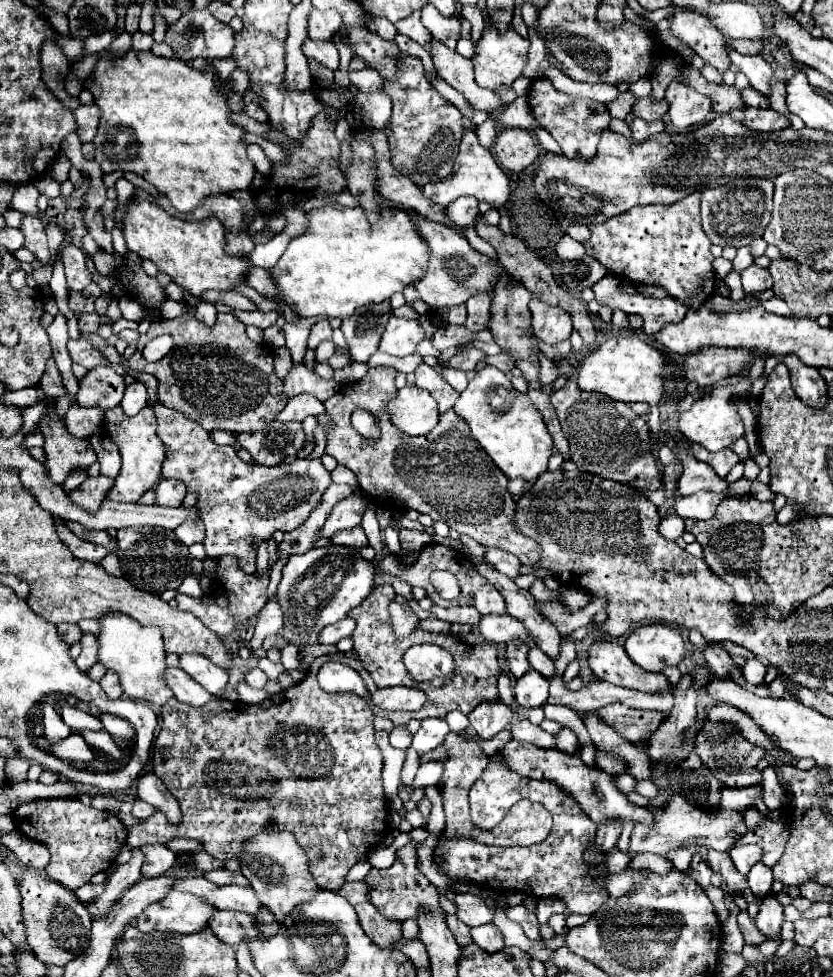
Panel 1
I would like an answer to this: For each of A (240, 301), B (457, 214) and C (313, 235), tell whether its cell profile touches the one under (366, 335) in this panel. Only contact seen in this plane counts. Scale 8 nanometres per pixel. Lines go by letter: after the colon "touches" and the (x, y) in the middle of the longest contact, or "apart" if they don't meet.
A: apart
B: apart
C: touches (367, 306)

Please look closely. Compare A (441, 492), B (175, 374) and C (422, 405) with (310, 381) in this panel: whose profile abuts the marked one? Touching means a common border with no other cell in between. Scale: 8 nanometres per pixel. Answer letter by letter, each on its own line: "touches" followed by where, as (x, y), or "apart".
A: touches (330, 396)
B: touches (283, 390)
C: apart

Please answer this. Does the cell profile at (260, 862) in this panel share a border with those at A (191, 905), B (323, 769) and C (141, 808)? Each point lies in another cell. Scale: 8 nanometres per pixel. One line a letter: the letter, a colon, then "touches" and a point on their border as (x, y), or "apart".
A: apart
B: touches (296, 842)
C: apart

